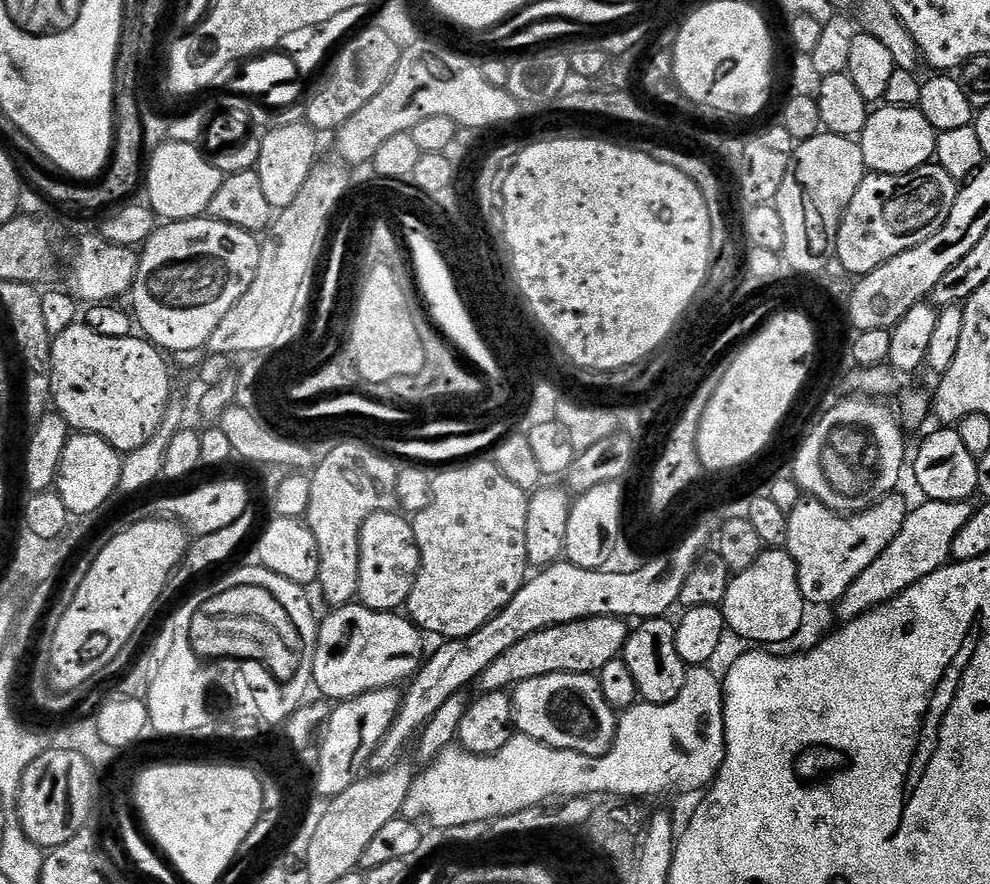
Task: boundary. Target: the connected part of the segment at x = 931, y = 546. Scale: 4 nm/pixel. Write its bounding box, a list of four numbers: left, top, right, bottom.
[838,499,974,621]

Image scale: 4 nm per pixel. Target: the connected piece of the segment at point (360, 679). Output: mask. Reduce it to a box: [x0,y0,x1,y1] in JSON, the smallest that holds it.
[312,602,422,702]

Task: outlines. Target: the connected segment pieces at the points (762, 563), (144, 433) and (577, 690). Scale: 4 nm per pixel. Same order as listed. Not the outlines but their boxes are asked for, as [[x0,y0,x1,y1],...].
[[722,548,804,646],[51,322,172,454],[511,674,618,756]]

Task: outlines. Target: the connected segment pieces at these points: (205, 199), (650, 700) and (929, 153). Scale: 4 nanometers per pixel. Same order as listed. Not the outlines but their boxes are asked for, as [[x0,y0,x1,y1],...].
[[146,142,225,221],[622,618,689,704],[858,106,937,174]]

